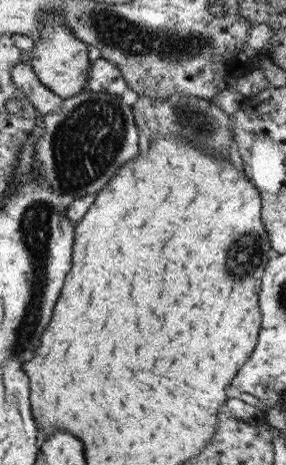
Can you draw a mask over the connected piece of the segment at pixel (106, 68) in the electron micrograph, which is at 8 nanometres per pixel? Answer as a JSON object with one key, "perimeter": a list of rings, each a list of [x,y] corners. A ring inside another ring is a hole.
{"perimeter":[[[100,57],[92,61],[88,71],[86,91],[104,91],[122,96],[126,87],[128,87],[126,80],[110,60]]]}

